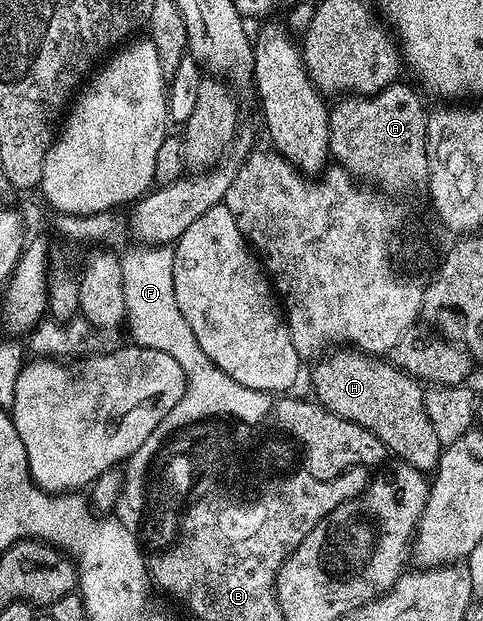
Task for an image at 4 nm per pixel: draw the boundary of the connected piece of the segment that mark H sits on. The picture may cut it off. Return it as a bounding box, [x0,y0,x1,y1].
[311,346,445,474]

